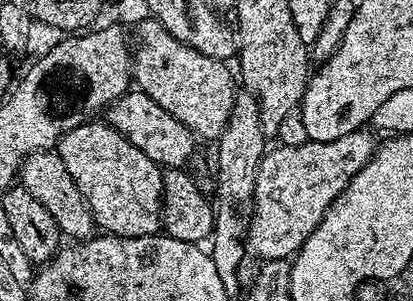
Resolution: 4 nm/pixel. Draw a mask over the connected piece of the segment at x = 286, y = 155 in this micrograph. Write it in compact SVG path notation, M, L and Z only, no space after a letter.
M361 128L350 132L346 136L338 136L338 140L326 140L325 142L313 142L311 140L298 144L297 147L288 147L281 144L269 149L260 161L260 167L256 173L254 194L252 196L252 213L248 219L247 249L252 250L260 257L260 260L269 262L279 258L291 259L302 248L302 244L318 228L322 216L334 204L334 200L350 184L352 177L372 159L376 150L377 139L368 135L367 129Z

